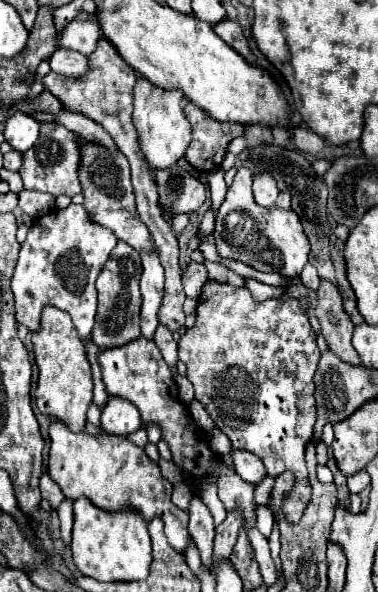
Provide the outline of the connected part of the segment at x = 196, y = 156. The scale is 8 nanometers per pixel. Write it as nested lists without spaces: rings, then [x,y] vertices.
[[[187,103],[185,115],[193,127],[193,139],[185,151],[185,159],[203,173],[211,173],[221,167],[227,147],[235,137],[245,135],[247,125],[241,123],[221,123],[211,119],[195,103]]]

